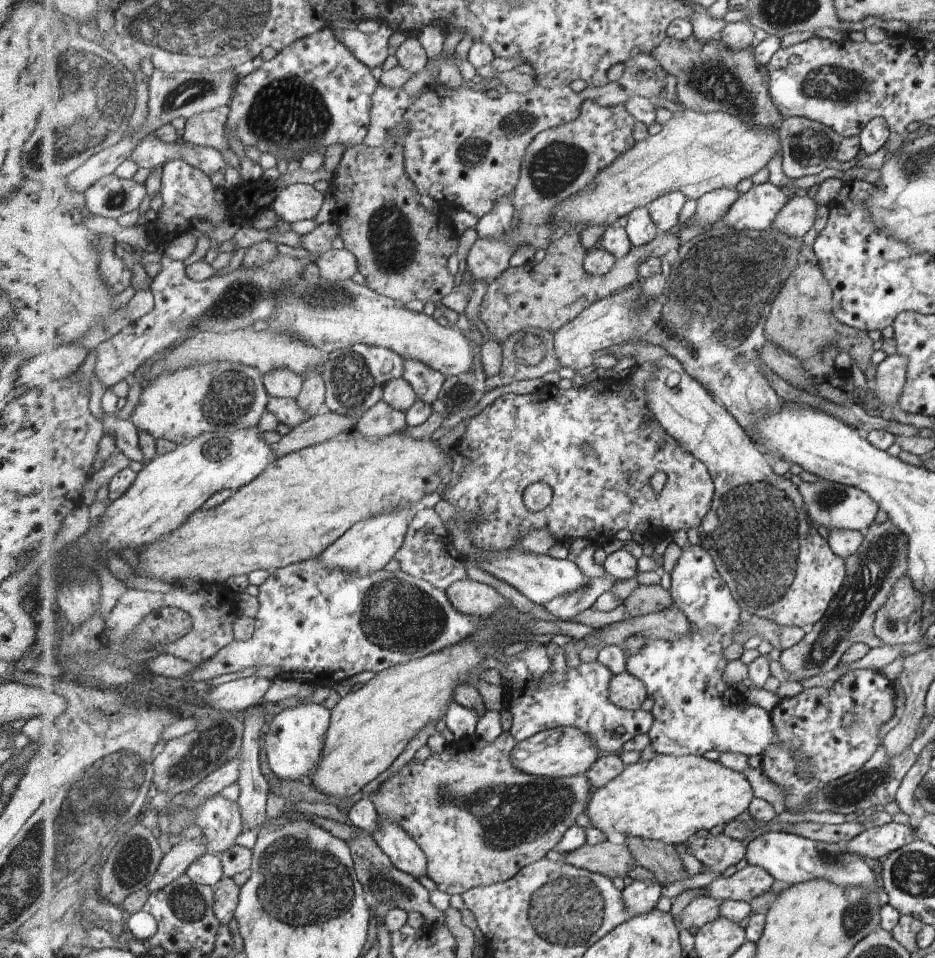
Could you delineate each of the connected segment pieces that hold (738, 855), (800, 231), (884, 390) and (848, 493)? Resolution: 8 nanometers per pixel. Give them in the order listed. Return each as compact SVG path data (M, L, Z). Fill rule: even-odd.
M724 834L711 836L693 836L686 844L686 850L699 860L706 871L721 874L737 866L746 858L748 846L744 841L739 841Z
M792 196L790 202L775 218L771 228L787 234L789 237L811 238L819 207L817 200L811 196Z
M896 353L887 356L881 364L876 368L875 389L870 390L873 392L877 401L887 407L894 407L898 402L900 391L903 389L906 378L906 359L898 356Z
M818 479L815 482L805 482L798 486L798 490L808 511L810 520L815 526L826 527L829 532L833 531L859 531L869 528L875 523L880 507L875 500L870 498L864 491L845 484Z

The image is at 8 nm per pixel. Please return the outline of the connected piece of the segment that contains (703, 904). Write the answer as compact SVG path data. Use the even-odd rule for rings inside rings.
M703 895L692 900L681 912L681 915L675 920L678 928L686 930L691 926L701 929L708 923L718 920L722 913L721 908L725 901Z

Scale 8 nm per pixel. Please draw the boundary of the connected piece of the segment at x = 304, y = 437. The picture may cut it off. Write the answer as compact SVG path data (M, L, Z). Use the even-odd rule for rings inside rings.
M325 409L320 415L311 417L299 427L291 428L290 432L273 446L277 458L285 457L290 453L339 437L347 431L351 433L355 428L355 422L350 417Z

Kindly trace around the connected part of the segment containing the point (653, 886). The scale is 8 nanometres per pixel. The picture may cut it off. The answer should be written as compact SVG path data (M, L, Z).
M634 881L622 890L624 908L631 917L647 915L655 910L655 906L661 900L661 890L663 884L655 881Z

